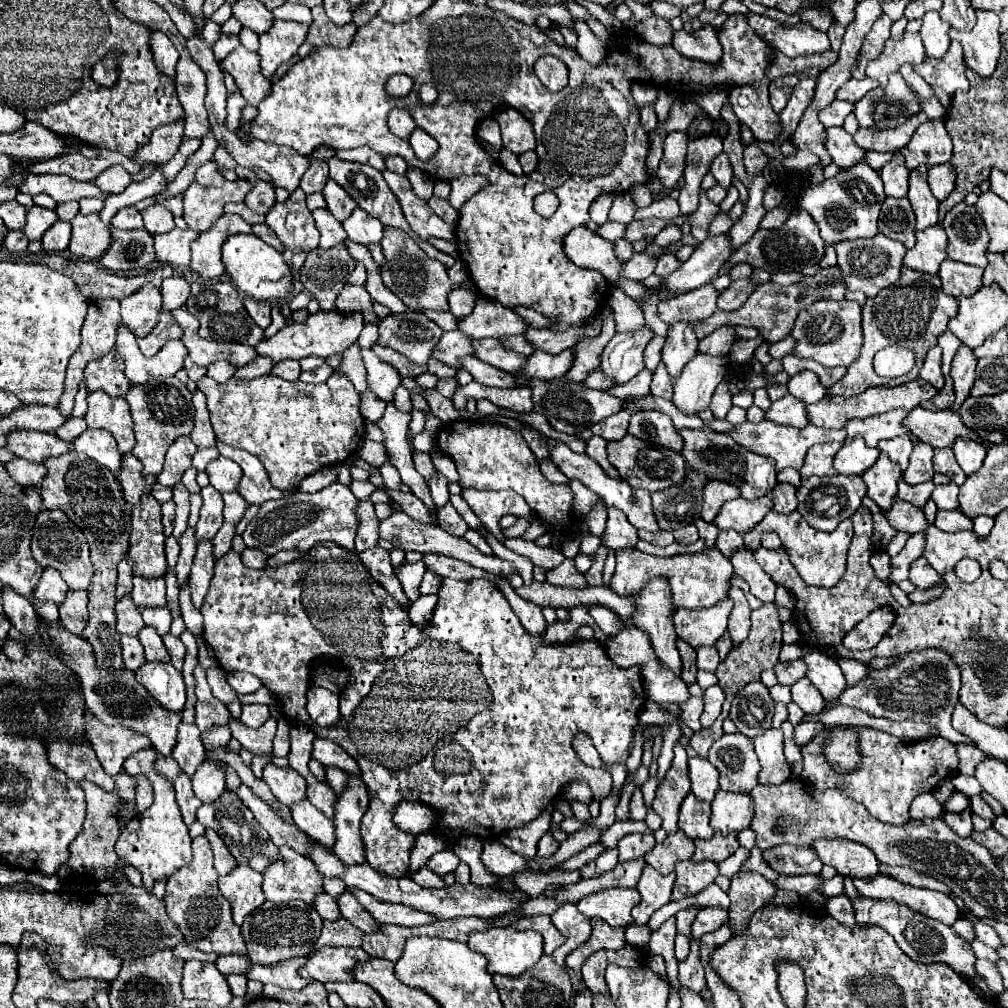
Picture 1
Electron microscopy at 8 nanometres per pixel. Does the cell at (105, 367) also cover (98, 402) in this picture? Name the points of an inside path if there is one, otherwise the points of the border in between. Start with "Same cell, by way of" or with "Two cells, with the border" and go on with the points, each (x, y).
Two cells, with the border (88, 393), (94, 393), (95, 391), (104, 391), (107, 395), (109, 395), (109, 397), (125, 398)

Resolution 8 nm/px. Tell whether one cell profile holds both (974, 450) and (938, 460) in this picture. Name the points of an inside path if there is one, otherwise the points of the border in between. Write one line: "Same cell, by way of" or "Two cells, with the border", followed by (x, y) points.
Two cells, with the border (952, 447), (957, 463), (961, 466), (962, 472), (965, 472), (966, 476)

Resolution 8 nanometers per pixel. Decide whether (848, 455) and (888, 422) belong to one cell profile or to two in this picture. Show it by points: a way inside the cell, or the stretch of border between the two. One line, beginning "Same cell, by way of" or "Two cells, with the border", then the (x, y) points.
Two cells, with the border (842, 445), (848, 445), (853, 439), (855, 439), (855, 437), (861, 436), (865, 440), (865, 445), (868, 445), (870, 448), (878, 448)

